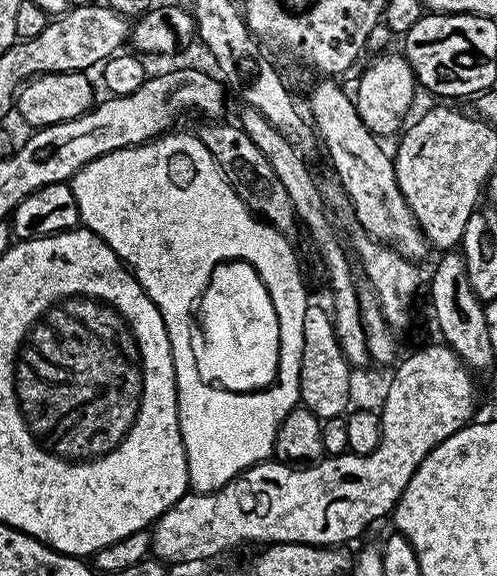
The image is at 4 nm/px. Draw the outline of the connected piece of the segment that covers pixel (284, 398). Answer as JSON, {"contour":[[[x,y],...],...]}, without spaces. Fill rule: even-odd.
{"contour":[[[168,132],[141,146],[131,146],[128,150],[109,152],[87,166],[82,166],[70,179],[69,185],[77,200],[82,225],[92,230],[113,252],[133,271],[141,288],[151,297],[153,304],[161,312],[162,325],[171,341],[173,364],[175,365],[175,387],[179,393],[179,431],[183,437],[183,447],[187,453],[187,477],[189,486],[195,492],[214,492],[226,482],[236,478],[257,462],[266,462],[275,450],[275,440],[279,437],[279,427],[284,418],[296,409],[299,397],[299,369],[303,358],[303,317],[309,305],[307,290],[303,287],[303,276],[295,260],[295,252],[288,245],[288,237],[279,234],[274,227],[260,220],[239,198],[227,178],[219,170],[218,164],[205,144],[194,133],[175,134]],[[271,298],[283,298],[283,310],[275,307]]]}

